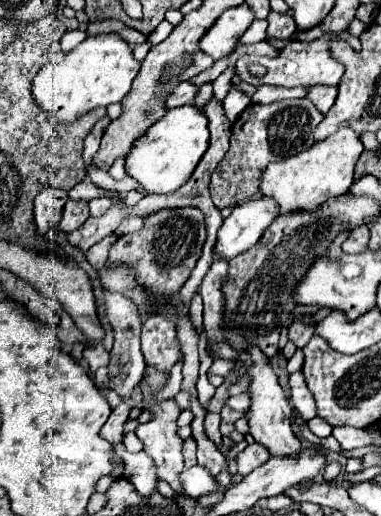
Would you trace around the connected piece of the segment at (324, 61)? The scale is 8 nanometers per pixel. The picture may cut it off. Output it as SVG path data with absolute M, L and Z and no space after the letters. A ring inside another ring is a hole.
M320 37L316 41L290 41L284 49L278 51L276 57L258 57L258 55L248 55L238 59L236 63L236 73L240 75L242 81L252 83L256 87L260 85L282 85L282 87L312 87L312 85L338 85L344 73L344 65L336 61L330 53L330 41L332 37ZM250 63L260 63L266 67L264 77L254 77L248 71Z

